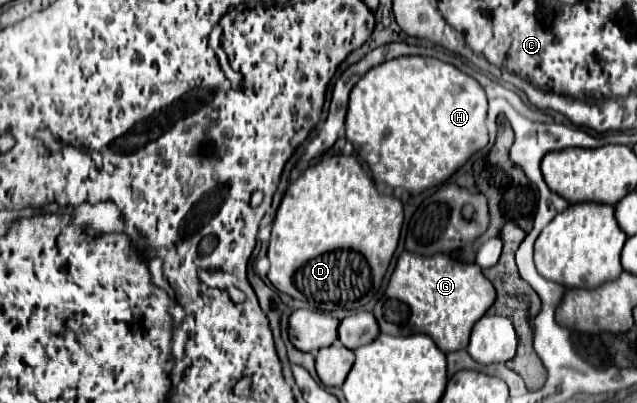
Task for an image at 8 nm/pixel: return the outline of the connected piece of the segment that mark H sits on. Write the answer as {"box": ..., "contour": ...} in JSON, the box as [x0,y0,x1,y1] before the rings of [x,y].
{"box":[347,57,489,195],"contour":[[[399,57],[373,67],[353,87],[347,111],[347,141],[369,165],[377,181],[389,187],[403,187],[411,195],[445,183],[473,153],[489,143],[487,133],[487,97],[483,87],[457,67],[433,57]]]}

